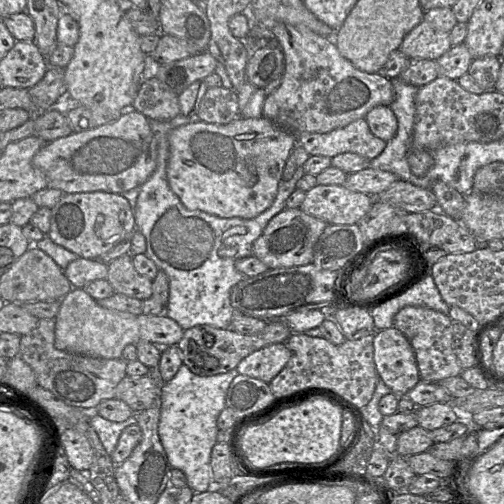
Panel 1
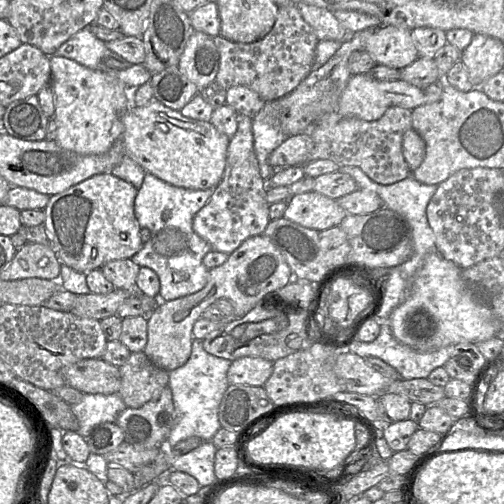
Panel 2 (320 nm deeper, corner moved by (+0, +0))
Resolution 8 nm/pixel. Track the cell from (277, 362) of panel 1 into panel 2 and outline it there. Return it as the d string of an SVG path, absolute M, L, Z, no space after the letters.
M242 357L232 361L227 379L229 385L263 387L273 373L273 362L259 357Z

